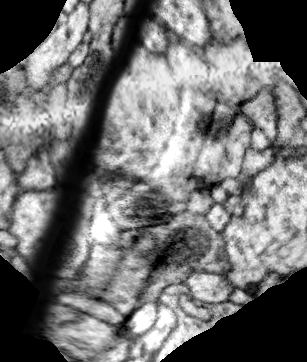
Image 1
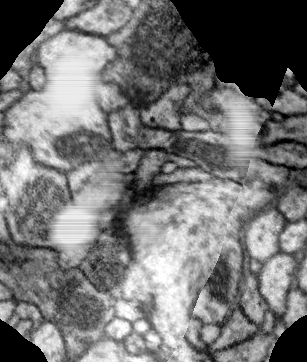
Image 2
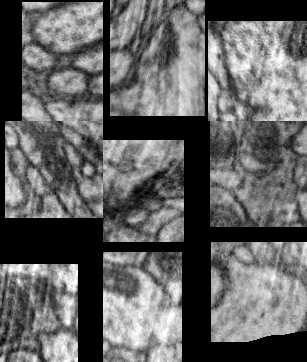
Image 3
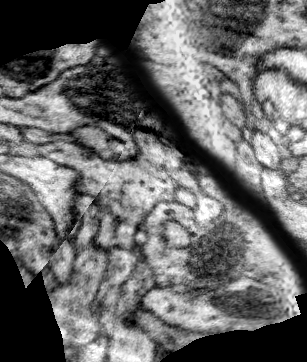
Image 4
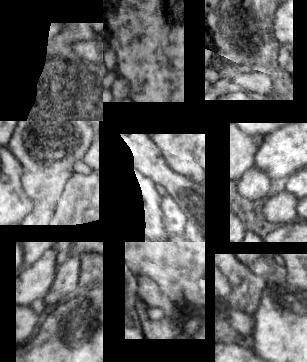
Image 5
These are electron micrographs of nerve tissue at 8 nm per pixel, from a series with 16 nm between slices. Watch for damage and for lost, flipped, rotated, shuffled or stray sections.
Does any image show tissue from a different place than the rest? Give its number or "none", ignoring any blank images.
4

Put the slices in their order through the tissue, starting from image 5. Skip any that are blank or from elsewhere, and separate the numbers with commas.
5, 2, 1, 3

